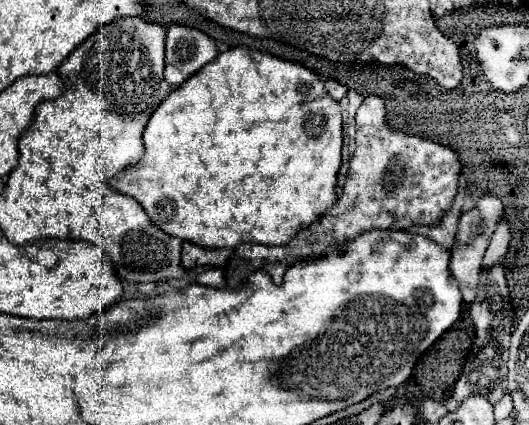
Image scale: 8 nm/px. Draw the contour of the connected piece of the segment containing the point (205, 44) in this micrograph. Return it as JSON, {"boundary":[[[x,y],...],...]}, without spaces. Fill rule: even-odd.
{"boundary":[[[170,26],[166,34],[164,78],[168,84],[180,86],[216,56],[216,42],[204,32],[188,26]]]}

